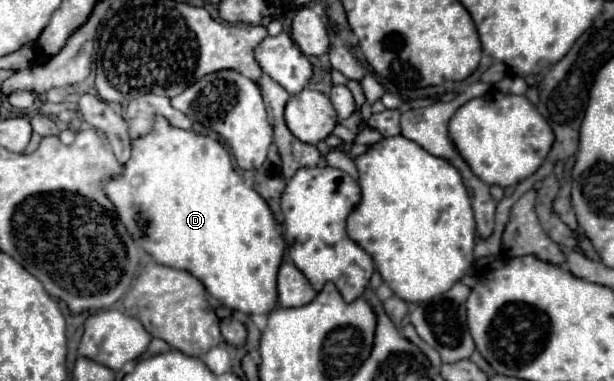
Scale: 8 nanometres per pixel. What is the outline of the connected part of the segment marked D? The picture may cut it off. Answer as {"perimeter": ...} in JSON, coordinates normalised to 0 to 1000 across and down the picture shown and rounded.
{"perimeter":[[[252,307],[249,333],[236,360],[213,365],[213,412],[200,433],[197,459],[187,459],[174,475],[171,512],[187,538],[191,570],[204,591],[204,601],[213,612],[217,633],[226,648],[233,648],[256,690],[272,696],[272,701],[285,701],[285,706],[298,706],[298,711],[308,711],[311,722],[324,727],[324,738],[331,738],[340,774],[350,780],[357,795],[363,795],[373,811],[415,827],[415,822],[438,822],[448,806],[448,795],[451,795],[451,706],[454,706],[458,680],[461,680],[464,633],[461,633],[458,612],[451,606],[451,591],[448,591],[448,575],[445,575],[445,559],[441,559],[438,538],[428,528],[428,517],[412,491],[399,486],[399,475],[389,465],[389,454],[383,449],[383,438],[376,428],[376,412],[373,412],[373,402],[370,402],[370,391],[363,386],[360,370],[353,370],[347,360],[337,360],[337,354],[327,354],[321,344],[301,344],[301,339],[282,333],[269,307]]]}

